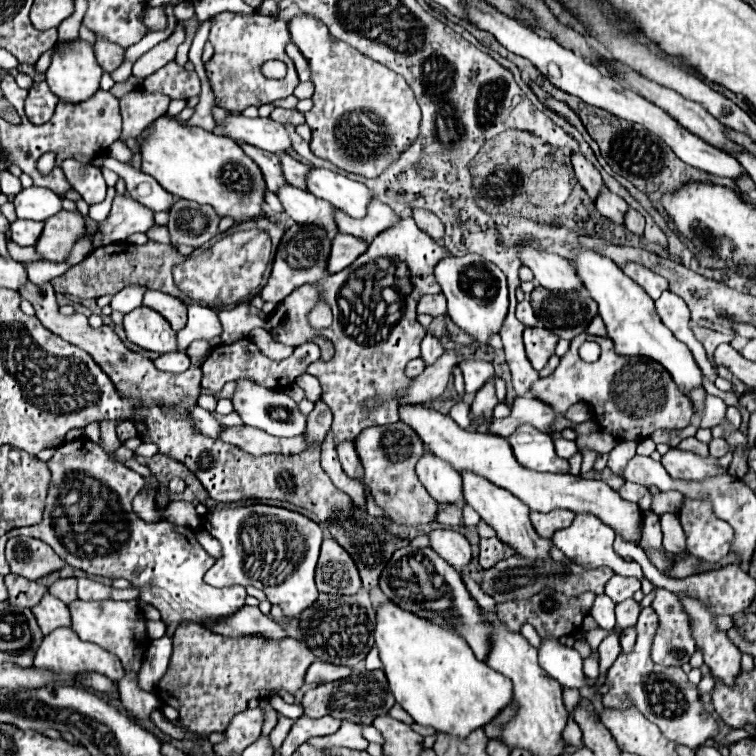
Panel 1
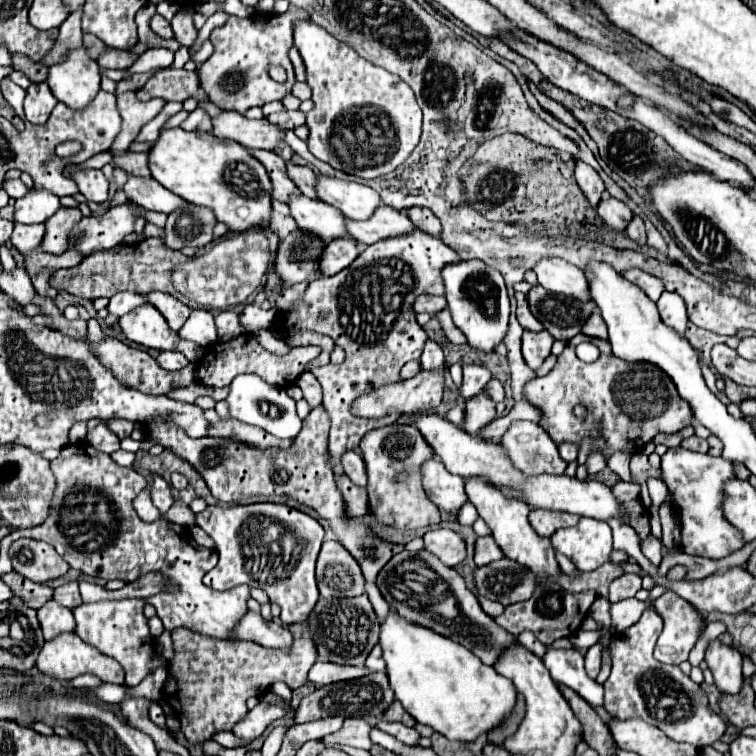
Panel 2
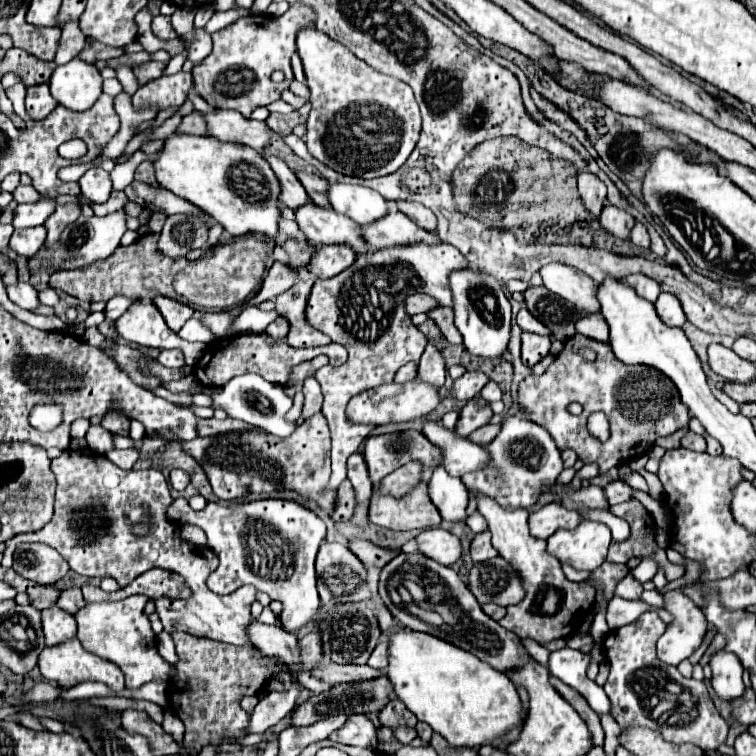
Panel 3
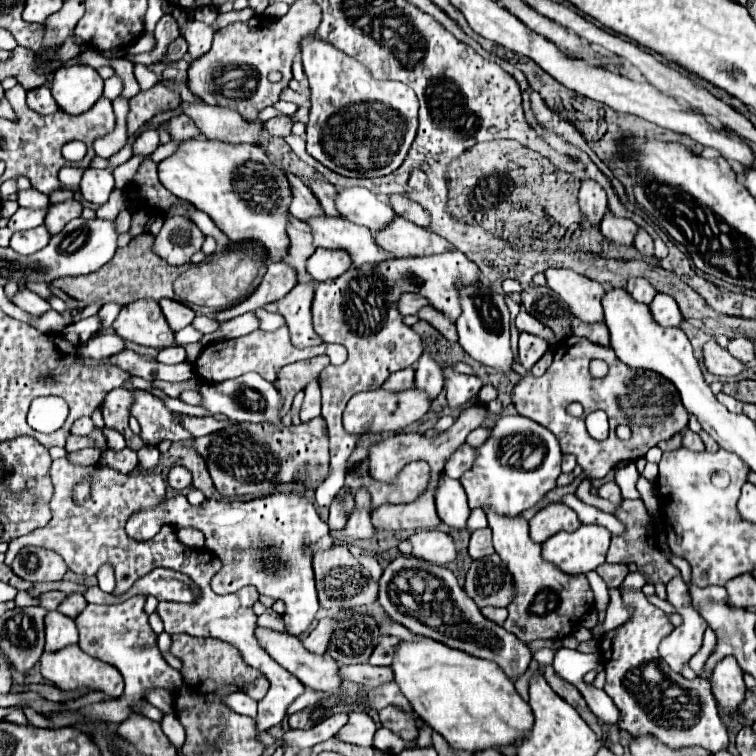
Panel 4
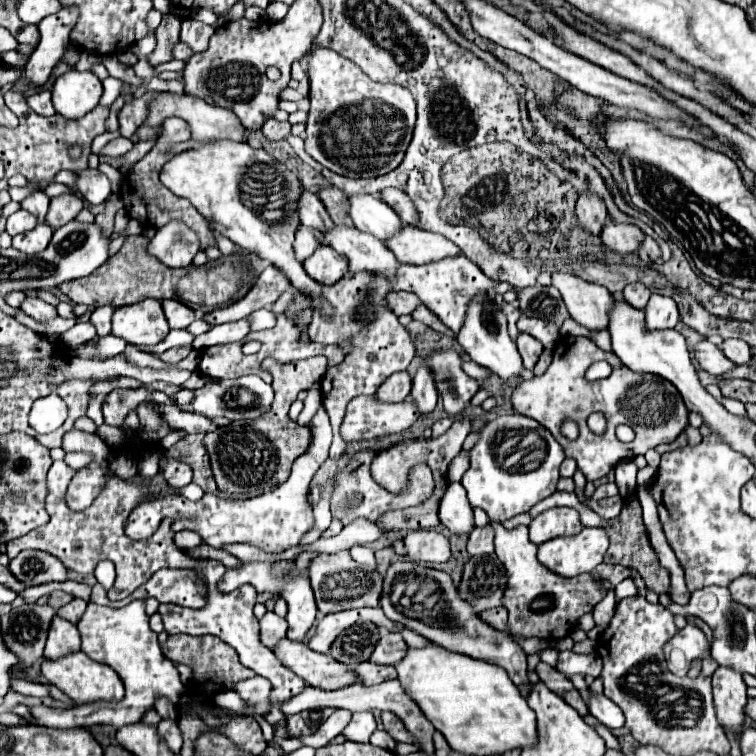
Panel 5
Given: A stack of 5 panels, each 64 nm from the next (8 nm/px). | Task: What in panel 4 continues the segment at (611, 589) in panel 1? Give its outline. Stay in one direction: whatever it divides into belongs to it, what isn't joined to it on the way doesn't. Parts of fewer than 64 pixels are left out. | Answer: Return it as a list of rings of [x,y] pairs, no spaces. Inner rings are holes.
[[[626,590],[622,598],[624,604],[636,610],[634,616],[626,624],[606,632],[598,644],[600,656],[606,666],[604,692],[614,700],[616,708],[620,710],[620,730],[630,732],[632,736],[654,734],[670,748],[700,746],[710,752],[726,750],[728,728],[718,716],[716,700],[710,692],[710,680],[686,680],[680,674],[672,672],[670,666],[658,658],[660,640],[674,630],[666,614],[652,606],[642,590]],[[648,666],[652,672],[646,670]]]

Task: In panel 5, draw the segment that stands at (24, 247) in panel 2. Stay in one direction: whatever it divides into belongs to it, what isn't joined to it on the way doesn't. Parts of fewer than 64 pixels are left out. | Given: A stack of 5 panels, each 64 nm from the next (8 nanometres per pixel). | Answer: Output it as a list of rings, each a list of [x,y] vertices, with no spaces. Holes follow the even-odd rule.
[[[40,224],[24,234],[18,234],[12,238],[12,246],[24,254],[36,254],[44,250],[52,239],[53,230],[46,224]]]

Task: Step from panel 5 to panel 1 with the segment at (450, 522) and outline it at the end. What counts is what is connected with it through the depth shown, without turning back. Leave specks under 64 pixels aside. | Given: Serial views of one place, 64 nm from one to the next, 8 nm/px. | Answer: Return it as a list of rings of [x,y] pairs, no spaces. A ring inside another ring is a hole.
[[[430,450],[422,454],[416,464],[416,474],[428,494],[438,504],[456,504],[462,500],[462,476],[446,460],[434,456]]]

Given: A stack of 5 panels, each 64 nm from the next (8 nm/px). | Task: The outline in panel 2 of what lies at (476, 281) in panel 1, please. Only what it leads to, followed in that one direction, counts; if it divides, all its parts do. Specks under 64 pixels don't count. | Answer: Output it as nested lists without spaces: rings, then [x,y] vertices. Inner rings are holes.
[[[460,260],[442,268],[442,280],[448,310],[452,312],[454,324],[466,334],[468,344],[482,352],[494,352],[494,346],[506,336],[510,316],[510,300],[502,274],[482,260]]]

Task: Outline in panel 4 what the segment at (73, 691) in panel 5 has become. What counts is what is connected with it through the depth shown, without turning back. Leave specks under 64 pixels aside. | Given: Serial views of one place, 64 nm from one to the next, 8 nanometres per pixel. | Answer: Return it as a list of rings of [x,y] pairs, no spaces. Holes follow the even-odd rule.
[[[70,644],[66,648],[58,650],[58,652],[44,652],[40,656],[40,672],[42,672],[42,676],[46,680],[54,682],[54,686],[60,688],[60,690],[76,690],[76,688],[88,686],[90,690],[104,692],[104,694],[108,694],[112,698],[120,698],[122,692],[124,692],[122,674],[114,666],[110,666],[110,664],[82,652],[78,644]]]

